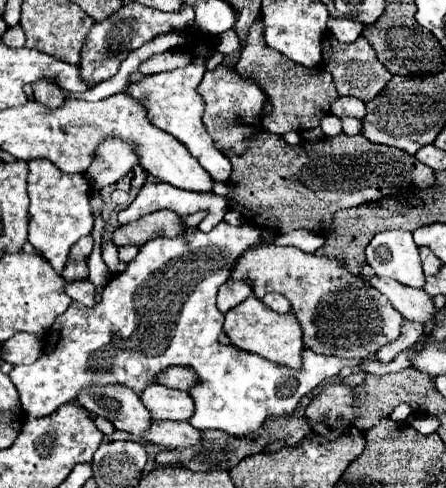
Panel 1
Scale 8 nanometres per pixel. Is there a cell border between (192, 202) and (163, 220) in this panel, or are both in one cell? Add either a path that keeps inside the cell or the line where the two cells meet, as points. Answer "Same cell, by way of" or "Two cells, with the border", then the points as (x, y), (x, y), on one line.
Two cells, with the border (120, 225), (137, 221), (140, 217), (145, 217), (164, 209), (174, 211), (181, 218)

